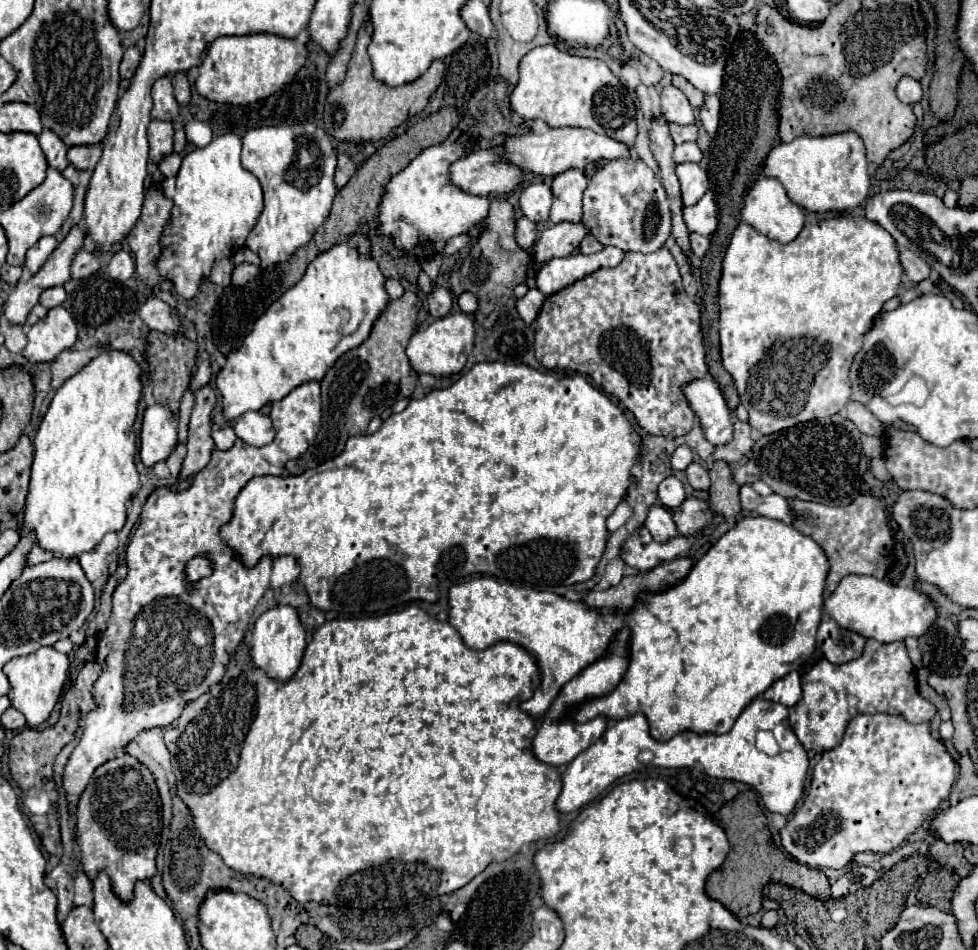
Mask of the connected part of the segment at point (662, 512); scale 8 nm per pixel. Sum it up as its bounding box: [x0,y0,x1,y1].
[645,504,679,540]

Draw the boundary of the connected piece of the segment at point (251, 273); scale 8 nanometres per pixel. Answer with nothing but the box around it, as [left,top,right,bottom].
[233,264,259,286]

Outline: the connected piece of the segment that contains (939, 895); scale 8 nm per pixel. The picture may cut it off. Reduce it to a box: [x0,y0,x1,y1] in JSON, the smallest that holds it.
[917,868,959,912]

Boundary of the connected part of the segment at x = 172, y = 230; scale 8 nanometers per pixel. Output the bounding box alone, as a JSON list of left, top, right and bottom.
[155,136,263,300]

